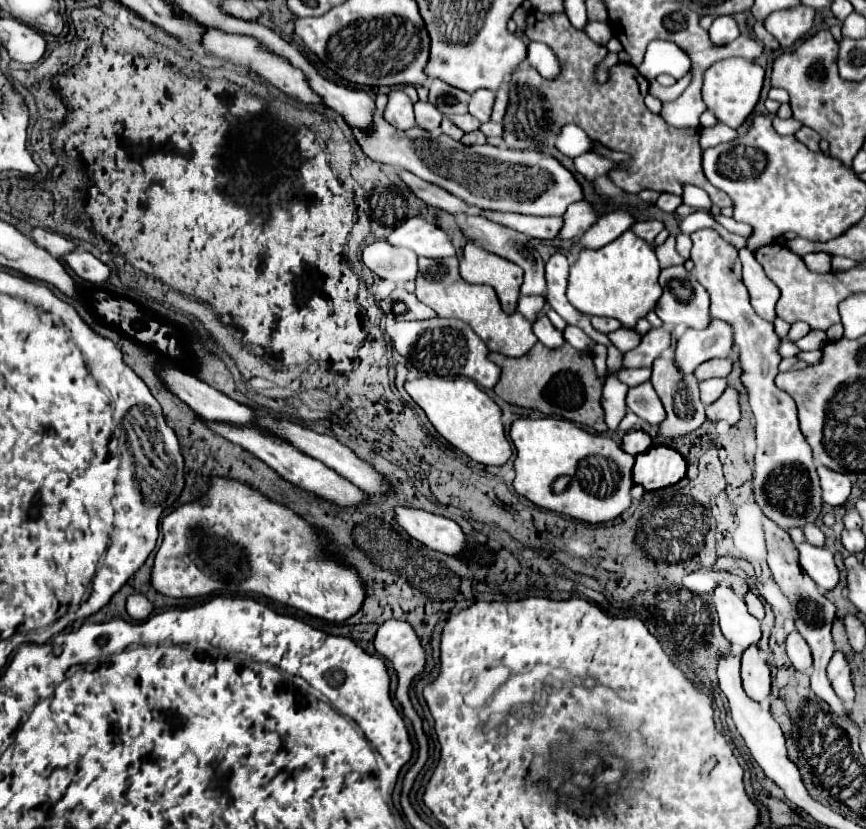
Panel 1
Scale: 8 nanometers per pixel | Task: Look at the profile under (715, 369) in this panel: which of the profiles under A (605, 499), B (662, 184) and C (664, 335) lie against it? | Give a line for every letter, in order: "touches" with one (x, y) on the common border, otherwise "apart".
A: apart
B: apart
C: apart

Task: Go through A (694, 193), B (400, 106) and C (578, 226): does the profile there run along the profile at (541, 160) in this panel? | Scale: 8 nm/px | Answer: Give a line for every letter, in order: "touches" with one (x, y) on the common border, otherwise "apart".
A: apart
B: touches (394, 126)
C: touches (570, 204)

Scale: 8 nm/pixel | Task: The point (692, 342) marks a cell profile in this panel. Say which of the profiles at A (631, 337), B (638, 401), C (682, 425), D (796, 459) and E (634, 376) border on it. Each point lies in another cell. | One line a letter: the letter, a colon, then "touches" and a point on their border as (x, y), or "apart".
A: apart
B: apart
C: touches (680, 368)
D: touches (727, 324)
E: apart

